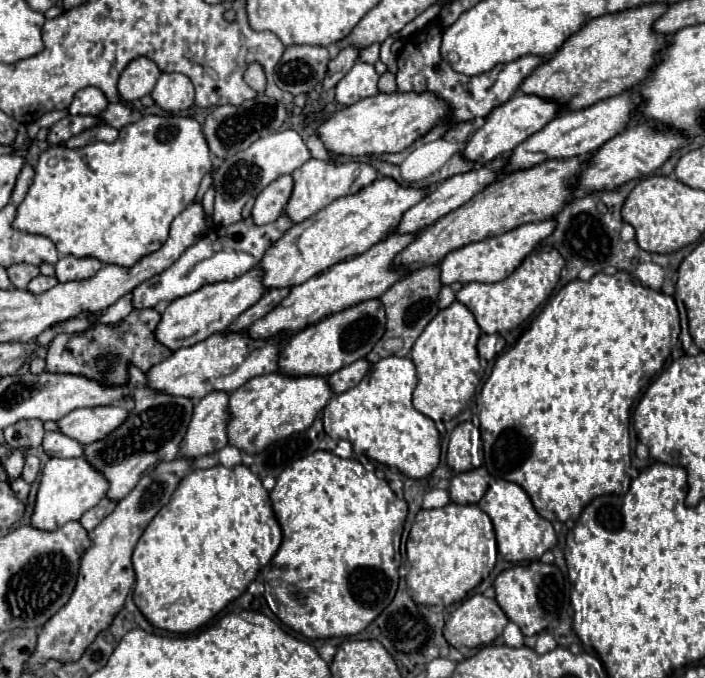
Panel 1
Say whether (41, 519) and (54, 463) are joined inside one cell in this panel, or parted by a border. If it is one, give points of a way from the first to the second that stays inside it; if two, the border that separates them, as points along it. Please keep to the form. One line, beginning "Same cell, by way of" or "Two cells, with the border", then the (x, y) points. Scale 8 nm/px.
Same cell, by way of (47, 491)

